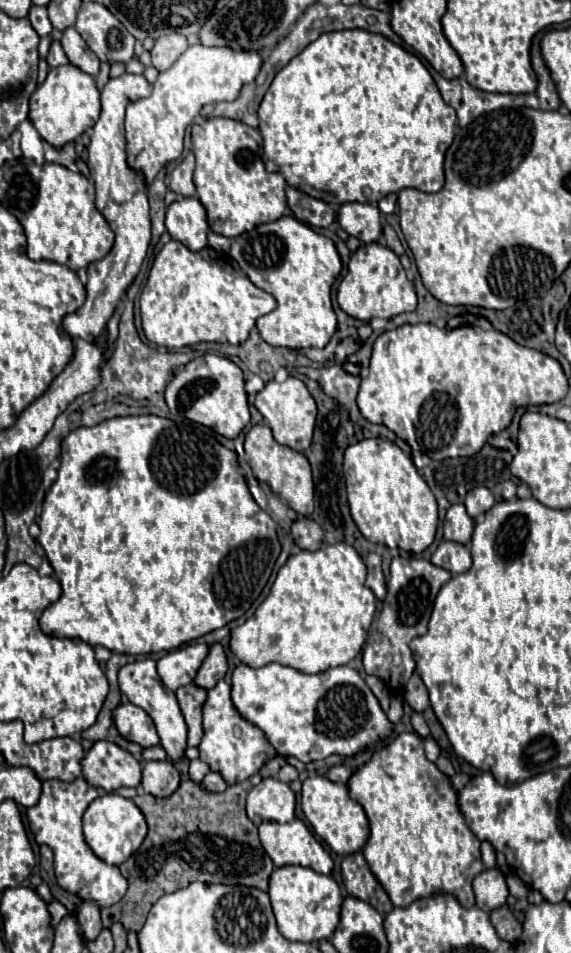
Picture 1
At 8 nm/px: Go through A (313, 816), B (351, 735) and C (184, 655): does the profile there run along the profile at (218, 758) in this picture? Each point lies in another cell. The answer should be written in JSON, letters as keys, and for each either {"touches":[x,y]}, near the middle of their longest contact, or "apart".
{"A":"apart","B":{"touches":[251,721]},"C":"apart"}

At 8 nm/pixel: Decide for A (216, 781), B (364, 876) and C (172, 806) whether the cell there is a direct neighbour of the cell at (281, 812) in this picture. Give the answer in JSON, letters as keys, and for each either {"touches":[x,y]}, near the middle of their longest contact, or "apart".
{"A":"apart","B":"apart","C":{"touches":[247,795]}}

